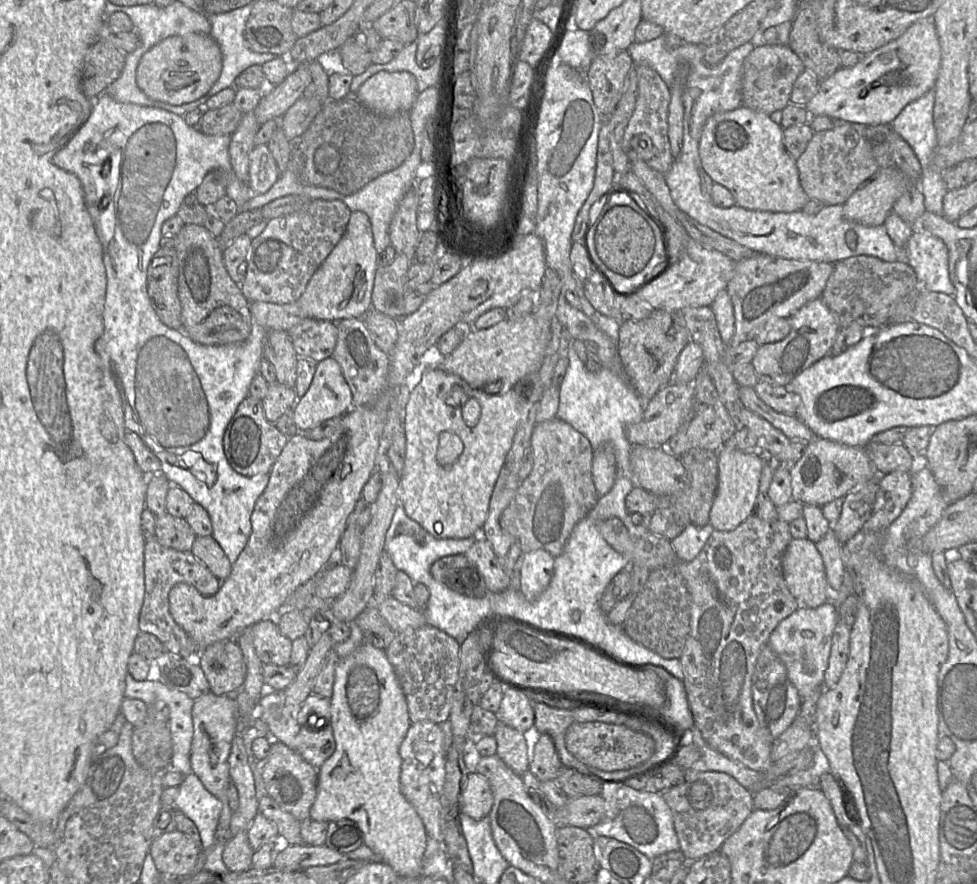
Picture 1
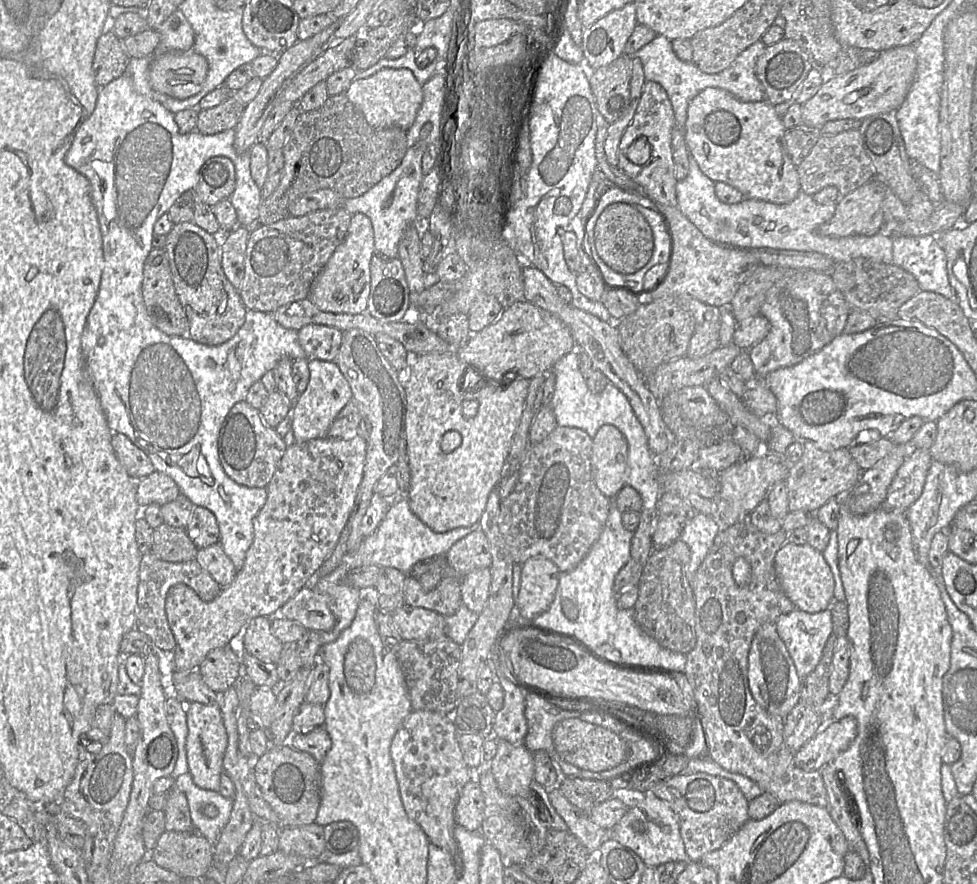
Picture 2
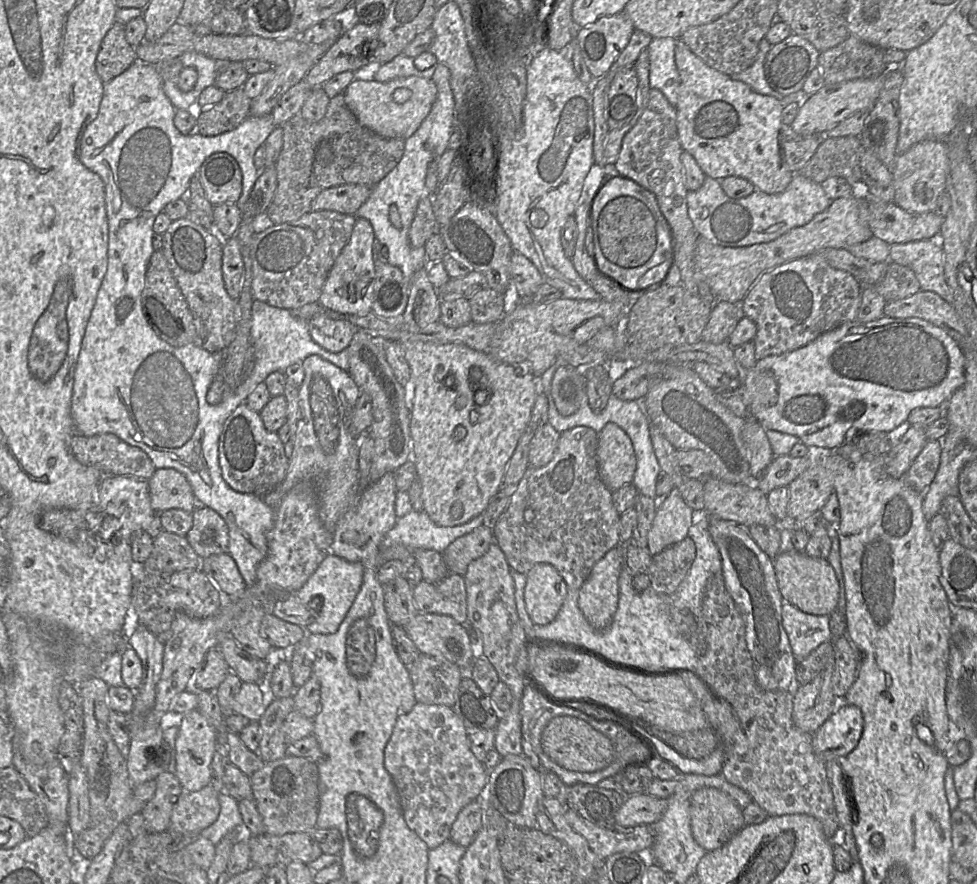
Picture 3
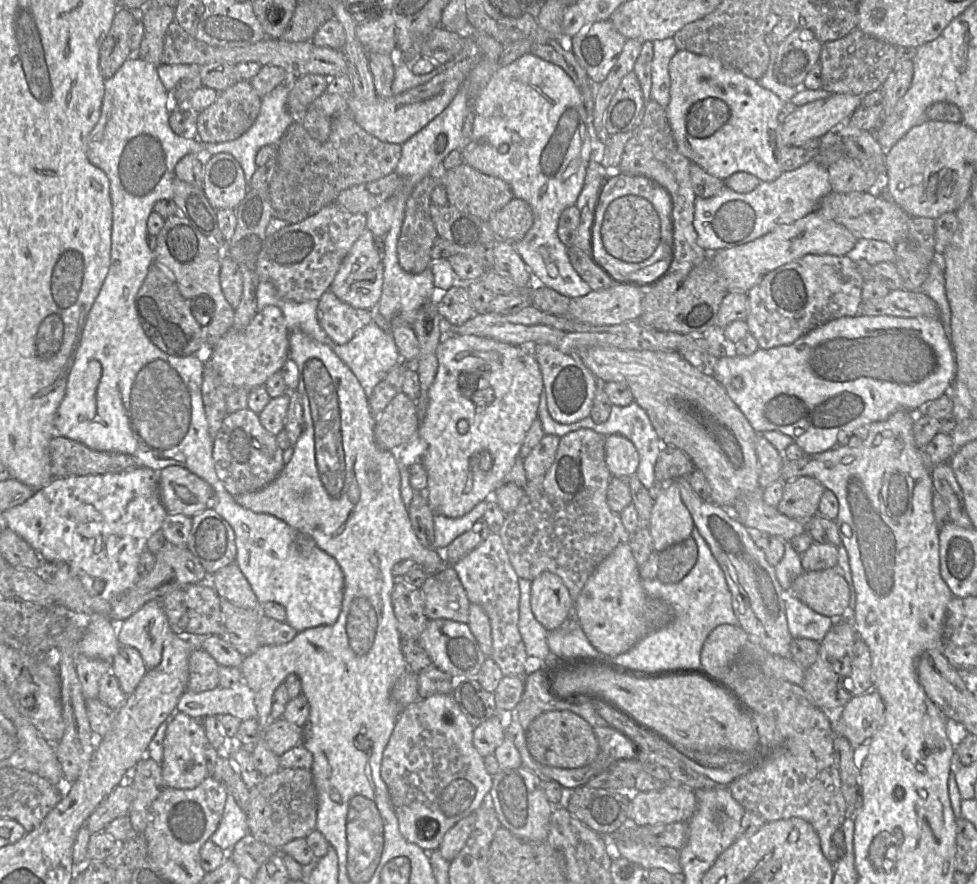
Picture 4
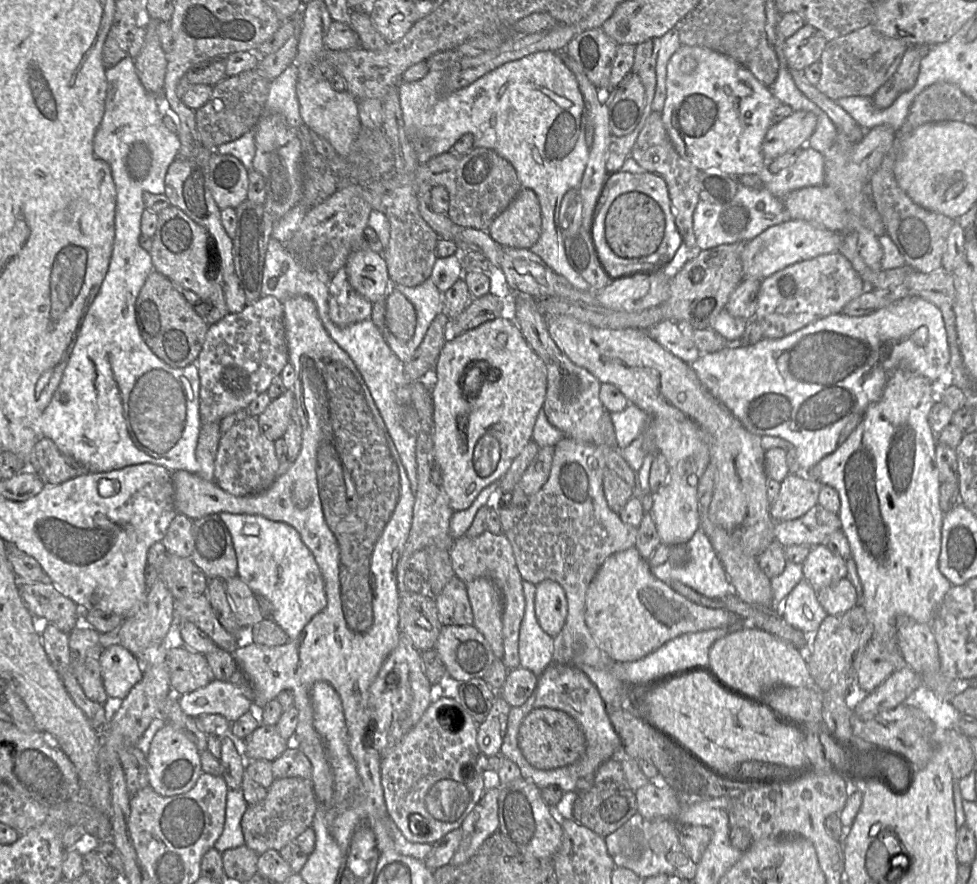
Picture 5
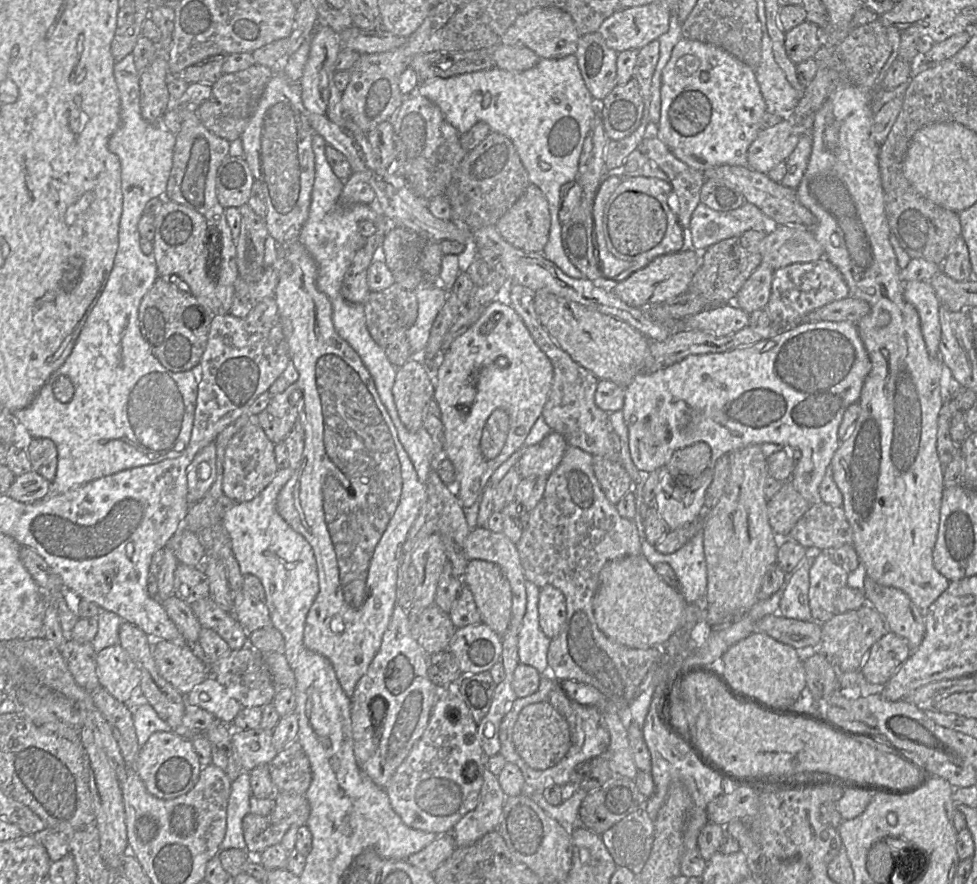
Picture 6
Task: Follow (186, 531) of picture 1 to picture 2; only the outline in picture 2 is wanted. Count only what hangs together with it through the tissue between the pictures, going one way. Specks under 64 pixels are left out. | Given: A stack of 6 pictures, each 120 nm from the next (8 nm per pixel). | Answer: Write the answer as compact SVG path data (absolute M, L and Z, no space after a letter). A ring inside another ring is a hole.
M166 523L153 530L151 553L168 562L185 562L196 558L198 548L186 529Z

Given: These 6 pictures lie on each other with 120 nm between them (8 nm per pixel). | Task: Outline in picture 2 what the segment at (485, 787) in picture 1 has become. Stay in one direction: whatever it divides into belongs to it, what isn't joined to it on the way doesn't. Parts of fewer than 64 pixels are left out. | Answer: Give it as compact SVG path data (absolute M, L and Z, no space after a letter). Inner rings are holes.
M476 779L470 780L462 789L456 805L455 822L466 830L480 831L484 819L484 795Z

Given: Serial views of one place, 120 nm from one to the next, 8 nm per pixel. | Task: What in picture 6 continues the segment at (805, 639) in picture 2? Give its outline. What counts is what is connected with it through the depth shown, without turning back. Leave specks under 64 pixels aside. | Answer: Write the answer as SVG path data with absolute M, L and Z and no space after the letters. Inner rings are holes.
M809 551L800 565L787 576L787 586L780 601L778 614L785 618L813 621L809 607L810 569L816 552Z

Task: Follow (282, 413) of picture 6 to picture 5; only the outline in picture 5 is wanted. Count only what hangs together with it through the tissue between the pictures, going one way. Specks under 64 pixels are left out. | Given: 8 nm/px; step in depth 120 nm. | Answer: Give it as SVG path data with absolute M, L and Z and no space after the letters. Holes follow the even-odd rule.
M287 389L279 397L271 400L265 410L256 417L260 429L268 439L275 441L284 435L293 407L294 394L291 389Z

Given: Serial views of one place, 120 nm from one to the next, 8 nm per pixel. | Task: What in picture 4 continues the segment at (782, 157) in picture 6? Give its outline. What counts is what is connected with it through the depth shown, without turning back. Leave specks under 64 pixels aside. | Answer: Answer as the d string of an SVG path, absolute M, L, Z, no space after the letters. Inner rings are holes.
M830 94L829 97L818 99L798 106L778 128L777 146L780 148L789 145L799 145L811 139L819 139L832 129L844 124L859 107L861 96L853 94Z

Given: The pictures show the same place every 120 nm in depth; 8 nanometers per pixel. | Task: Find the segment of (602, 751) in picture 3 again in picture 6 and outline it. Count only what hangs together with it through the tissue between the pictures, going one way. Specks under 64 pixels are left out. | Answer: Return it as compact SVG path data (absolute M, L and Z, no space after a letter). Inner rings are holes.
M548 701L529 704L521 710L513 727L512 739L518 755L534 770L556 765L571 746L567 721Z

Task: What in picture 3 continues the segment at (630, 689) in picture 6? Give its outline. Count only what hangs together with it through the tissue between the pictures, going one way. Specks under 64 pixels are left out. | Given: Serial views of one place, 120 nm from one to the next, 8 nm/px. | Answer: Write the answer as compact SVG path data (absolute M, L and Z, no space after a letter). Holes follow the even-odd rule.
M577 426L560 434L560 439L558 441L558 445L554 452L554 455L544 467L533 468L529 466L527 468L524 476L515 487L505 511L493 525L494 541L503 551L506 561L512 570L526 574L534 565L538 563L548 563L555 567L556 570L563 577L567 584L568 590L579 590L592 571L595 564L609 550L616 547L621 542L620 514L616 511L613 505L612 491L607 488L607 486L600 478L597 462L597 446L598 434L590 427Z

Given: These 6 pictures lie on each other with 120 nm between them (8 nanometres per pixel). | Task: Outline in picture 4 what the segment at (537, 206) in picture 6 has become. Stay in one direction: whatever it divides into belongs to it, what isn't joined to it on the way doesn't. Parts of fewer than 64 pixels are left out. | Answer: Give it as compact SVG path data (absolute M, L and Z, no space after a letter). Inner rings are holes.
M513 198L504 207L494 212L488 220L498 240L512 244L520 241L526 235L533 221L531 207L519 198Z

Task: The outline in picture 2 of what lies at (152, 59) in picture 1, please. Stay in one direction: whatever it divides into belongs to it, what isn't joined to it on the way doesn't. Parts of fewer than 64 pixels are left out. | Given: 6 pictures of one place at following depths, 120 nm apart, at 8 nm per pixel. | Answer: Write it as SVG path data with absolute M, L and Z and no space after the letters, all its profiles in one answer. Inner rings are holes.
M192 49L170 51L151 63L148 80L159 93L175 99L187 99L201 91L207 72L207 60Z

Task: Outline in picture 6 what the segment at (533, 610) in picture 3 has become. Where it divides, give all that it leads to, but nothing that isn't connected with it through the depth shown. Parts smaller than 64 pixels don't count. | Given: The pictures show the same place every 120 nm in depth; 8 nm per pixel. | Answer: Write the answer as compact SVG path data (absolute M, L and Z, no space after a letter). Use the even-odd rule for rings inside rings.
M552 585L540 588L538 613L543 633L550 640L556 638L566 619L566 600L563 592Z

